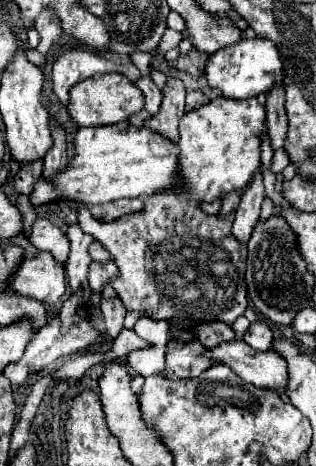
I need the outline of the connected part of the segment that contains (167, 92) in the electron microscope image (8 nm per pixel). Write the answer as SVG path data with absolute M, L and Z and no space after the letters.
M172 77L168 79L162 93L164 93L164 101L160 105L160 111L146 121L146 127L178 143L178 123L180 123L180 117L184 115L184 97L186 97L184 83Z

